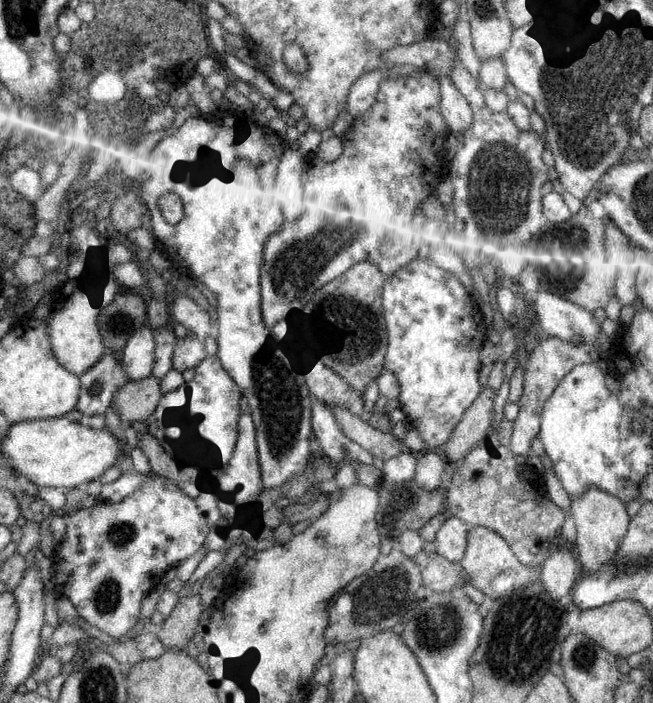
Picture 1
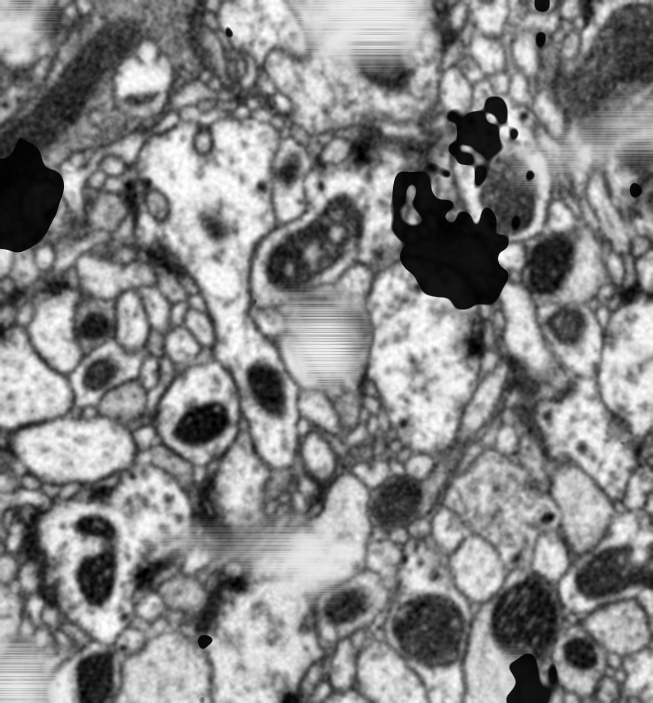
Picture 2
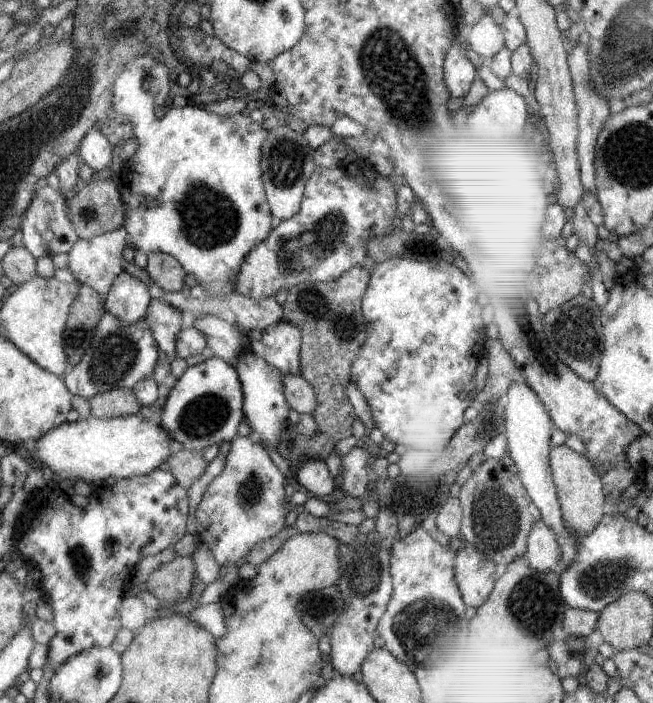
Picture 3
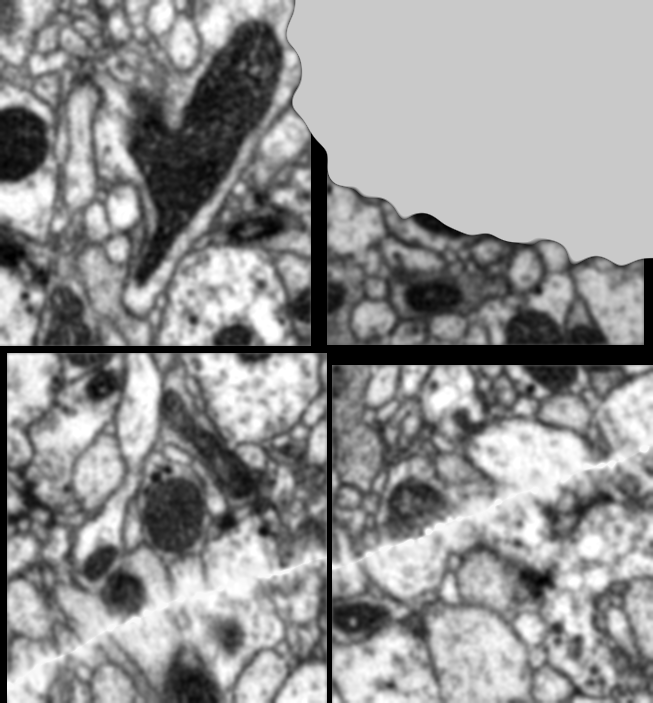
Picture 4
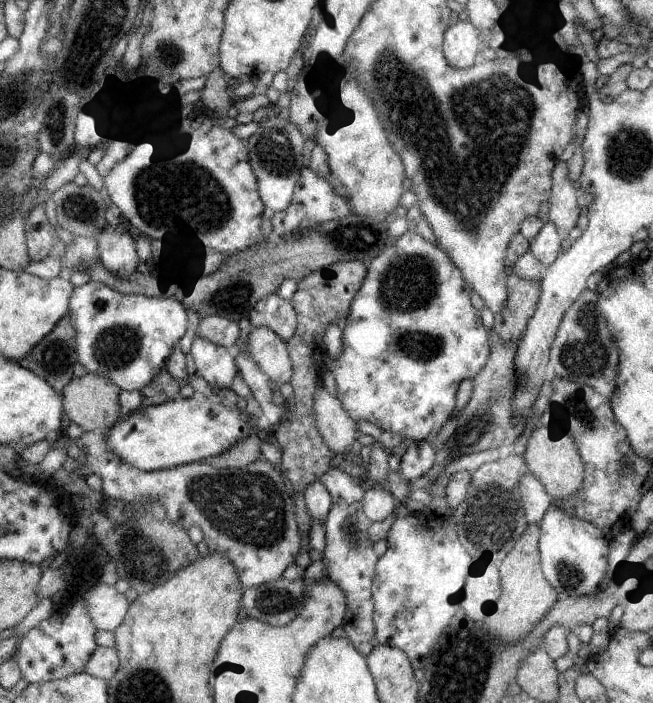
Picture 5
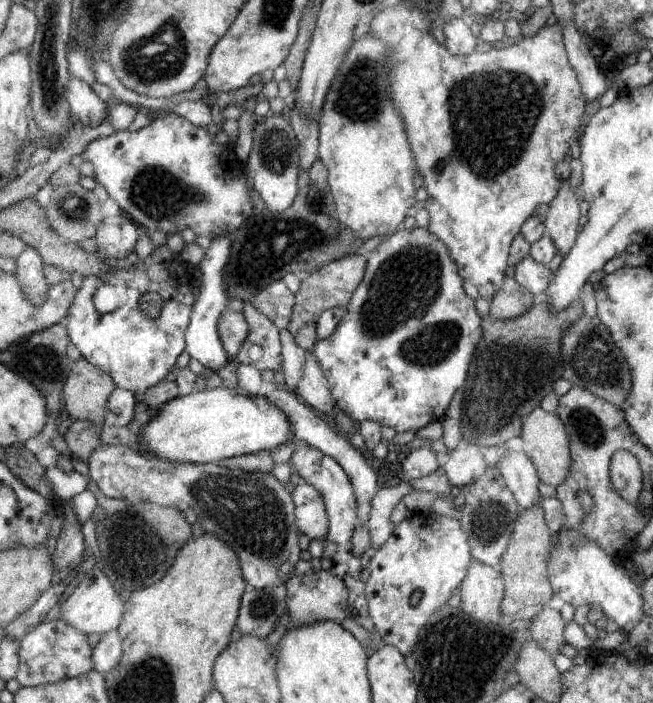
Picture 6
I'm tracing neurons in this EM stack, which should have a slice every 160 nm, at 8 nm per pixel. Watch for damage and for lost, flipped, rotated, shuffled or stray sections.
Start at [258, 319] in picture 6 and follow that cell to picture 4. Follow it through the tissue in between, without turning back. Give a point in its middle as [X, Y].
[381, 386]

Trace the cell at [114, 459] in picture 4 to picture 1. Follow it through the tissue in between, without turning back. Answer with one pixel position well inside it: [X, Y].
[600, 520]

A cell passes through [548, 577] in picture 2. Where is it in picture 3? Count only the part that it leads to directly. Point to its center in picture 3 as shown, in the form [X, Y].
[543, 553]

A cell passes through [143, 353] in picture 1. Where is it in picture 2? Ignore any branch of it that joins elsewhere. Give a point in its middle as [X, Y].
[134, 325]

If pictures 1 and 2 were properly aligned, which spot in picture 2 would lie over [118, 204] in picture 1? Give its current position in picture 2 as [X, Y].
[113, 203]

